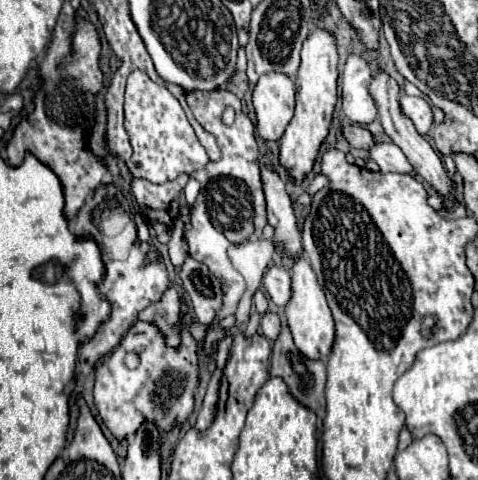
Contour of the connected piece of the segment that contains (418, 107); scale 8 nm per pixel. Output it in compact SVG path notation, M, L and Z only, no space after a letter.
M402 95L400 105L402 105L402 111L414 121L418 133L426 135L430 131L430 127L432 127L430 105L422 97L410 97L410 95Z

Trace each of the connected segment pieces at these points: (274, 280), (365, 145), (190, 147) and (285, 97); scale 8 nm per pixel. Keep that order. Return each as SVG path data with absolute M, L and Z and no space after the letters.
M268 267L264 273L264 289L278 307L286 307L290 301L290 273L286 267Z
M348 125L348 127L344 127L344 137L348 139L348 143L354 149L366 149L368 151L370 147L374 147L374 137L366 127Z
M136 71L136 75L132 75L130 79L130 95L126 95L124 115L124 127L130 135L130 143L134 149L134 155L128 161L132 177L144 177L152 183L166 183L182 173L202 169L208 163L208 155L198 143L194 129L188 123L178 99L166 87L150 81L150 77L142 71Z
M282 73L262 75L252 91L256 131L264 141L280 141L294 117L294 81Z

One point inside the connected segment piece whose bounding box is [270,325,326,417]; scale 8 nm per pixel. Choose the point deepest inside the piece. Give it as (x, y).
(305, 379)

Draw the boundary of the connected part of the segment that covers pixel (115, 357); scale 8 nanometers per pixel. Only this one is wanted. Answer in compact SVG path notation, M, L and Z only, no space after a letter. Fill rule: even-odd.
M136 321L118 347L114 347L114 351L96 367L94 403L104 425L118 441L134 435L144 421L152 421L160 433L168 433L192 415L198 377L198 343L186 325L180 325L180 345L170 347L166 345L166 335L162 335L154 323ZM132 351L140 357L136 369L128 369L124 363L124 357Z

